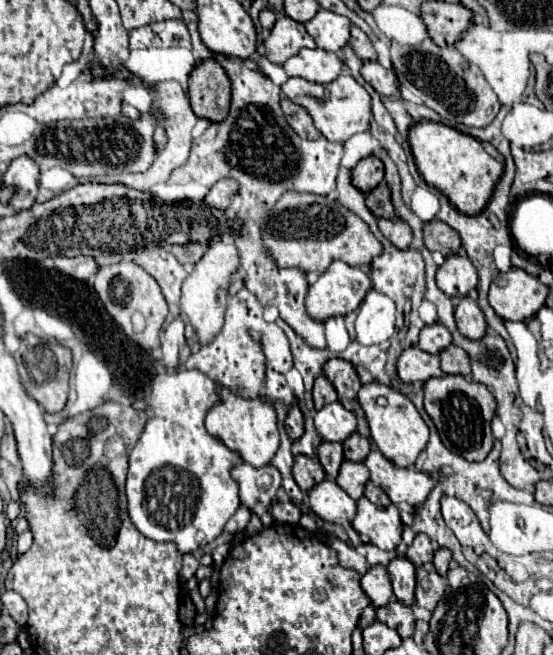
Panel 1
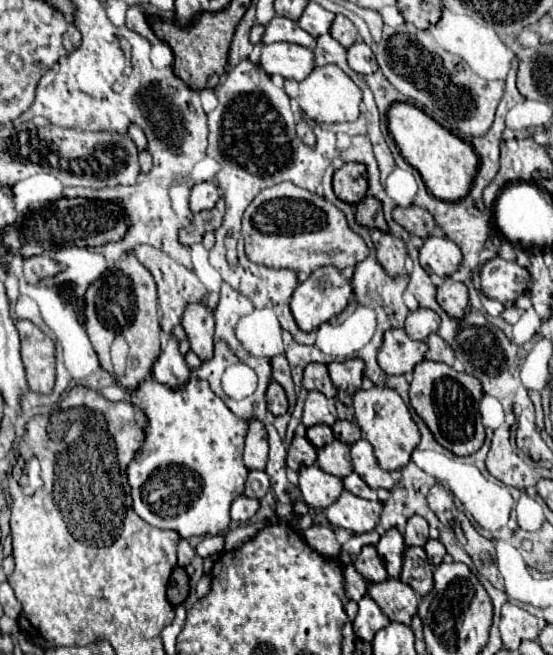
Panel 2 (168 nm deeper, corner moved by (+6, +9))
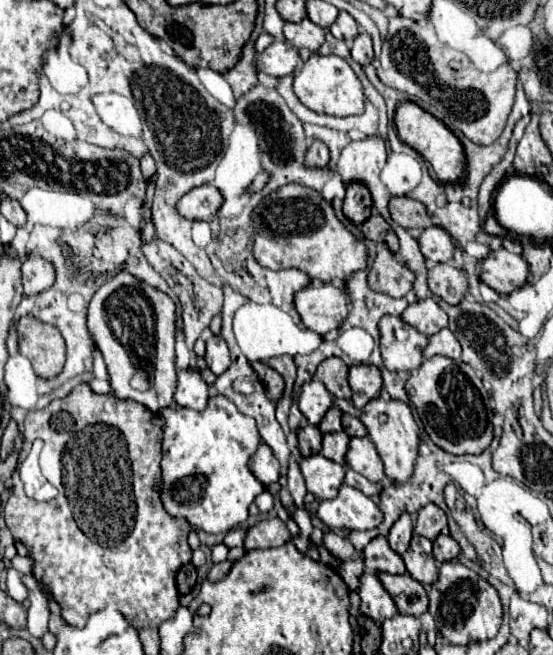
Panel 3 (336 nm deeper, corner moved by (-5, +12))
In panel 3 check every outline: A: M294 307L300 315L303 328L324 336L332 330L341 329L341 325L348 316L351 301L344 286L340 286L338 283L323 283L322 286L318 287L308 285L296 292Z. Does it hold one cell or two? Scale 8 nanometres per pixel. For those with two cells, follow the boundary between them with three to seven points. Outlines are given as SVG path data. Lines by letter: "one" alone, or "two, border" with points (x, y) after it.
A: one

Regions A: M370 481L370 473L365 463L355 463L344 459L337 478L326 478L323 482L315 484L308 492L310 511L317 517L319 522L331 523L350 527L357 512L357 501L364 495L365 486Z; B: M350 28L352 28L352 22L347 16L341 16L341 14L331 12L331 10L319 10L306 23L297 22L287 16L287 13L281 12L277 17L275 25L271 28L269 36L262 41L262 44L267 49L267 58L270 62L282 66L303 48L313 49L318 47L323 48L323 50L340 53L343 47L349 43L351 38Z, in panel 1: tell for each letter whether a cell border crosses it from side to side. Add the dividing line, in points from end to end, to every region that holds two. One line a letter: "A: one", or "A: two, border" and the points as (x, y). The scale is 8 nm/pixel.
A: two, border (333, 481), (344, 489), (355, 500)
B: two, border (304, 23), (304, 28), (316, 46)

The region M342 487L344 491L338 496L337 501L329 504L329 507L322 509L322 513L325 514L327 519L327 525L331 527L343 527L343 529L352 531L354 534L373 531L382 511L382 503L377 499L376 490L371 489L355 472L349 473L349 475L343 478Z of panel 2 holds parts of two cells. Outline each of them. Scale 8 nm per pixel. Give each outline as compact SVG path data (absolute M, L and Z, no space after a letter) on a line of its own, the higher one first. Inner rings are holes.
M351 472L343 478L342 487L344 491L349 491L349 493L356 495L356 497L361 497L369 501L378 500L376 490L371 489L355 472Z
M343 491L337 501L322 509L331 527L343 527L354 534L363 534L373 531L378 523L382 511L382 503L369 501Z

